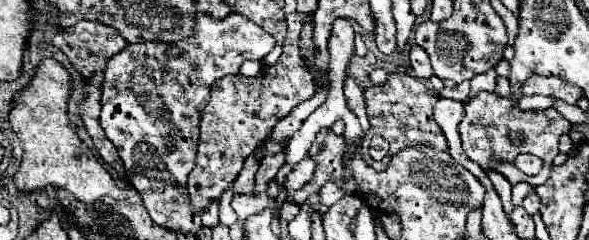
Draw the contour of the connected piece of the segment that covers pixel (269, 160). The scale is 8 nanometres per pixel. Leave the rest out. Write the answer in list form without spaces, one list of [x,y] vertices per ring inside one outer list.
[[[275,153],[275,155],[267,155],[263,157],[259,171],[255,173],[255,191],[263,193],[267,191],[267,183],[277,175],[277,169],[285,163],[285,153]]]

